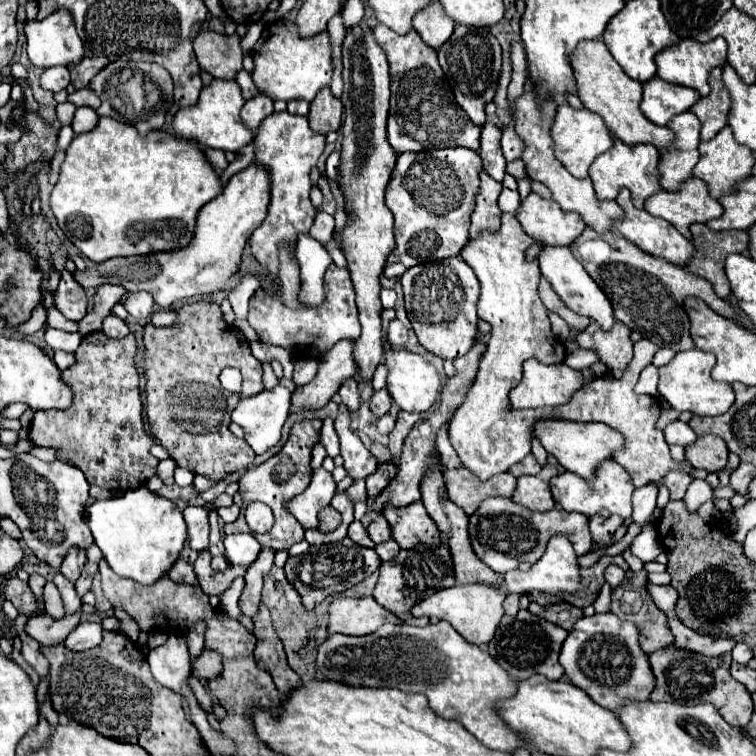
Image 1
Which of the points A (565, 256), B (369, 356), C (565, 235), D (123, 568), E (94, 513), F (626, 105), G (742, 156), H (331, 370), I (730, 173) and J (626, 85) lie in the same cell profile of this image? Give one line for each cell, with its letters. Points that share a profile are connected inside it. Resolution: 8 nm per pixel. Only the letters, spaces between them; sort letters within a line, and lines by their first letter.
A
B
C
D E
F J
G I
H

